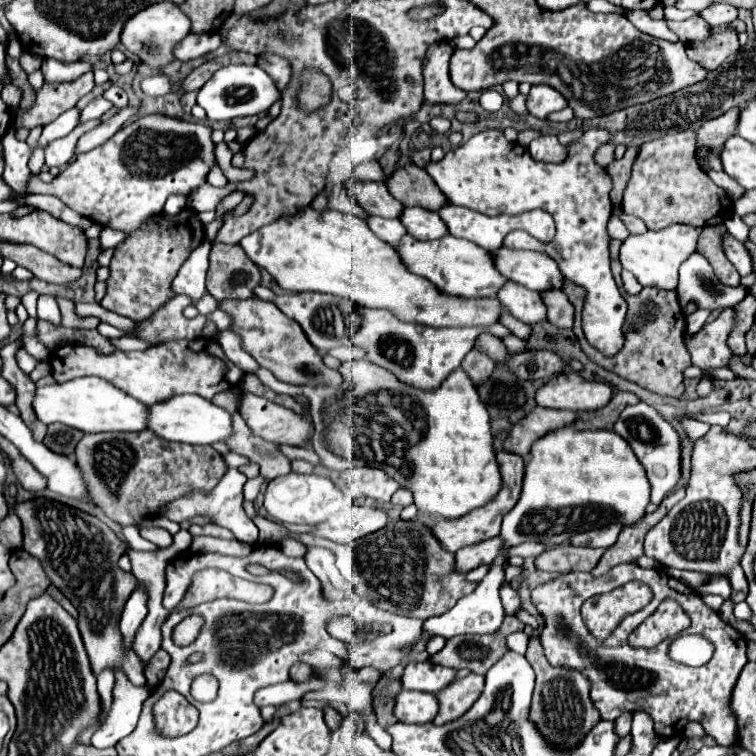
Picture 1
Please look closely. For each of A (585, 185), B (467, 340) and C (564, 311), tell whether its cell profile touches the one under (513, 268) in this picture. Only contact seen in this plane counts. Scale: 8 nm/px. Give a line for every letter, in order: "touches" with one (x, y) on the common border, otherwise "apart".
A: touches (544, 254)
B: apart
C: touches (551, 290)

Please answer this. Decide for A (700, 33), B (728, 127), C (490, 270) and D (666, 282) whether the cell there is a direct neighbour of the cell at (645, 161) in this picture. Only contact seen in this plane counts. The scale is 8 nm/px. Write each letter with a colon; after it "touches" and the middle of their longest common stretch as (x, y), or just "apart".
A: apart
B: touches (695, 138)
C: apart
D: touches (673, 224)

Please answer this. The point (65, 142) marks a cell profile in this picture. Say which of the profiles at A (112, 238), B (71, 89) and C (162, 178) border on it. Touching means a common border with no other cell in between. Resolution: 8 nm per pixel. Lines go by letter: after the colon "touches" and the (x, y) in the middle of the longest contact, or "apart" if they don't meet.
A: apart
B: apart
C: touches (69, 162)

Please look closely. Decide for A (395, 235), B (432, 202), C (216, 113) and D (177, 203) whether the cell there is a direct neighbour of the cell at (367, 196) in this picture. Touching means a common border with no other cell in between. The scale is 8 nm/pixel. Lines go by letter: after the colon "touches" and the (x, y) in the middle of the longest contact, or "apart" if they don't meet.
A: touches (384, 217)
B: touches (394, 195)
C: apart
D: apart

